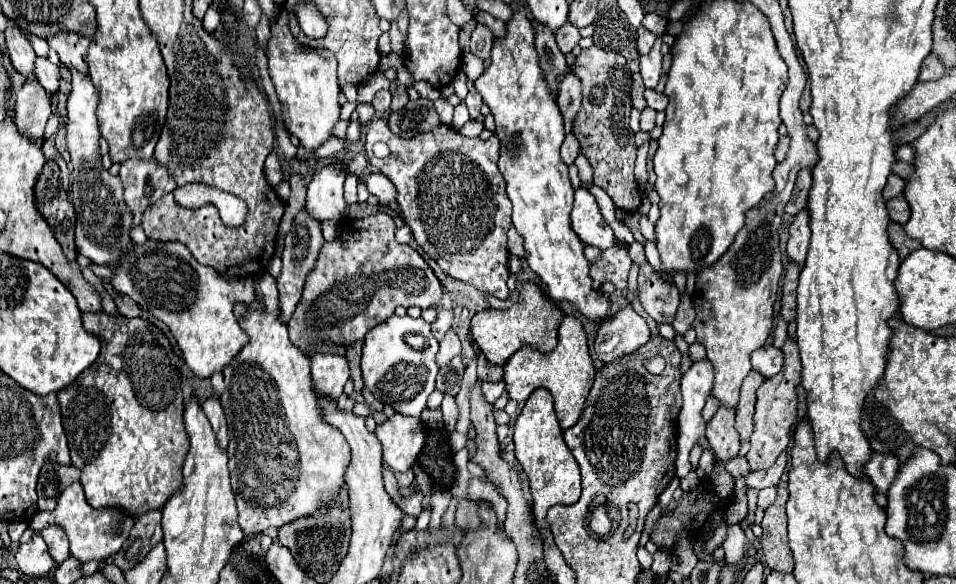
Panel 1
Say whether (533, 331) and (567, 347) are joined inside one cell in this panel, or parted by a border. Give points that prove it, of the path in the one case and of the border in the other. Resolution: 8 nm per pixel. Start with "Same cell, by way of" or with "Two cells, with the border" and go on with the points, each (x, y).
Two cells, with the border (504, 367), (504, 364), (508, 362), (512, 354), (524, 346), (531, 346), (541, 353), (552, 352), (557, 346), (558, 330), (565, 316)

